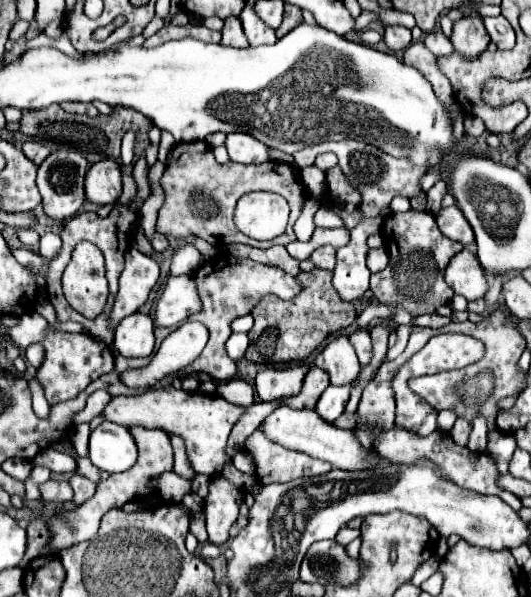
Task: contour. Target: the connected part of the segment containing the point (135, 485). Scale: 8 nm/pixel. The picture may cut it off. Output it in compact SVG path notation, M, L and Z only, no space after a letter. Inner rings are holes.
M131 427L133 431L133 437L137 441L137 449L139 449L139 459L137 463L125 471L125 473L113 473L109 475L107 481L101 481L97 485L97 491L91 499L87 499L81 507L77 507L75 511L57 511L47 527L49 527L49 541L47 541L47 547L51 549L51 553L57 553L65 547L71 547L75 543L81 543L81 541L89 541L93 535L97 535L97 527L99 527L99 521L101 517L109 511L109 509L119 509L123 507L127 501L133 501L133 499L145 499L145 497L151 497L153 489L157 487L157 479L159 475L163 475L165 471L171 471L173 469L173 447L171 447L171 441L169 441L169 435L161 429L143 429L143 427Z

